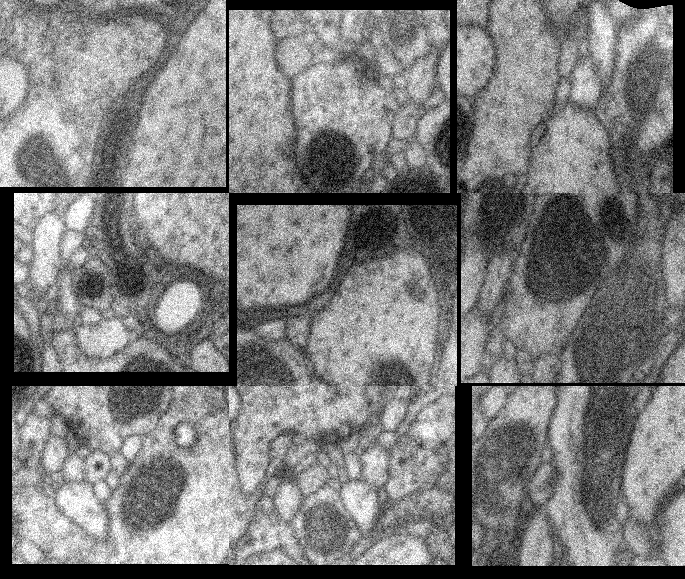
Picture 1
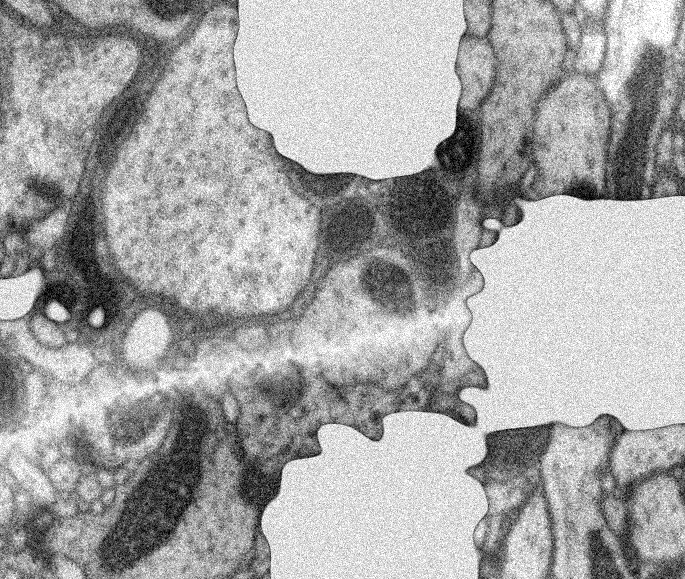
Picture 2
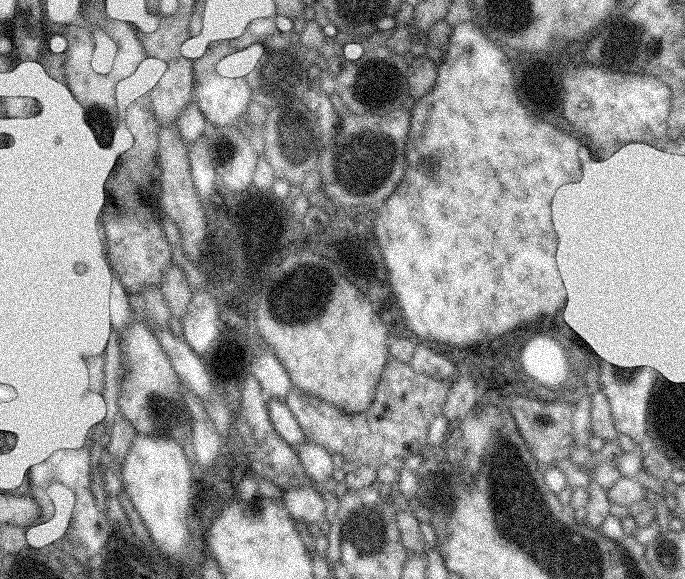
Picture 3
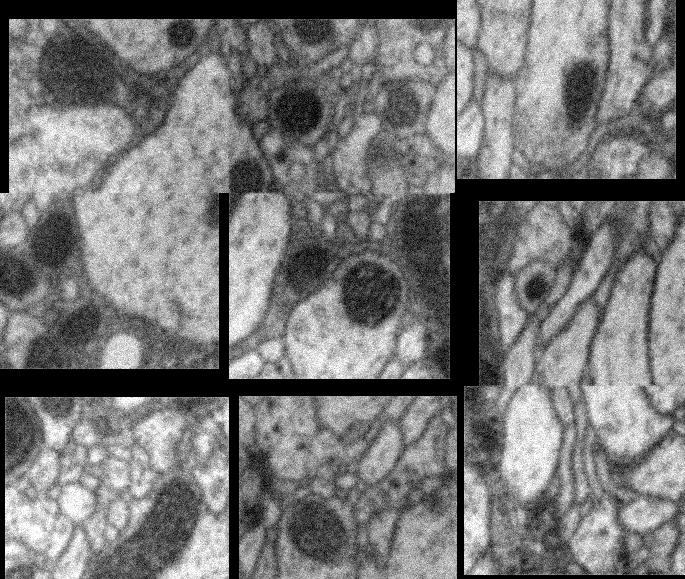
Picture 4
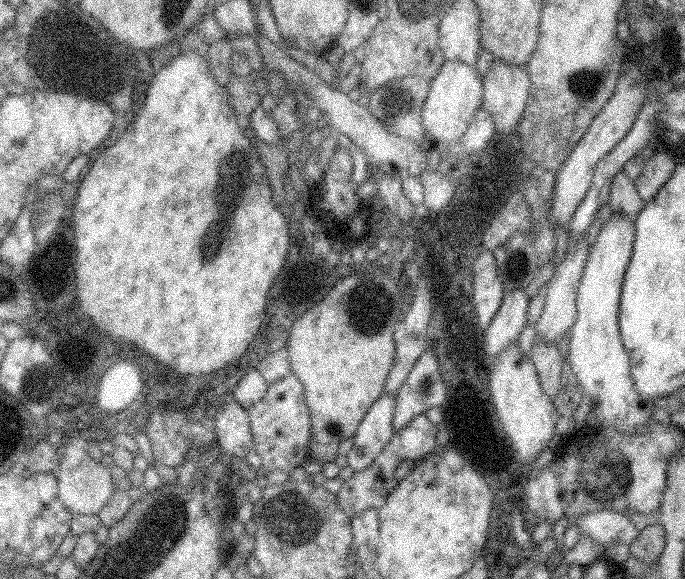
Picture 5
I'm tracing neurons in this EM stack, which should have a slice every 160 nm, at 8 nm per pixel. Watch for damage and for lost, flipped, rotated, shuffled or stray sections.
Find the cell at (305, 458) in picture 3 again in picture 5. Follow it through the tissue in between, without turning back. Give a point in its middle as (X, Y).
(376, 428)

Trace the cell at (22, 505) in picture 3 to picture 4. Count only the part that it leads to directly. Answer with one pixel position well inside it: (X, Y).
(645, 514)

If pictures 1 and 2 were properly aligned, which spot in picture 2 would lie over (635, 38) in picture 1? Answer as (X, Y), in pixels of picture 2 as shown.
(639, 40)

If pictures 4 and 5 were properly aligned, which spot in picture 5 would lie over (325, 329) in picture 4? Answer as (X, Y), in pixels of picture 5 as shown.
(332, 337)

